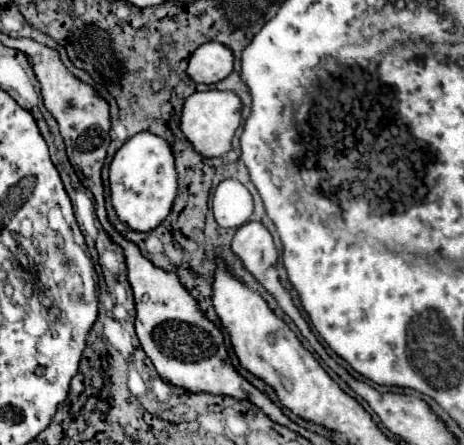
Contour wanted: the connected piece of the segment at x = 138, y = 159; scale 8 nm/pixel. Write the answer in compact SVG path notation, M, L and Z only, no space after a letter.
M139 132L129 138L111 160L109 186L121 222L137 232L157 228L167 218L177 192L177 170L169 142L153 132Z

